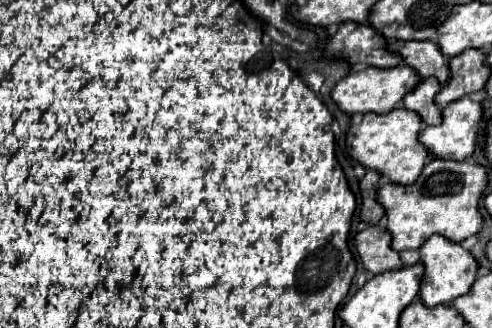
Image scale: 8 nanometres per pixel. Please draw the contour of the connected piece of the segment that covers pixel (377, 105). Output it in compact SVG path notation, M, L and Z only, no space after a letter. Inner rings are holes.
M400 64L396 68L376 68L370 66L362 72L352 72L346 78L342 78L336 88L332 90L332 100L338 104L342 112L356 114L356 112L376 112L376 114L388 114L392 112L404 96L420 84L420 76L414 68L408 68L406 64Z

